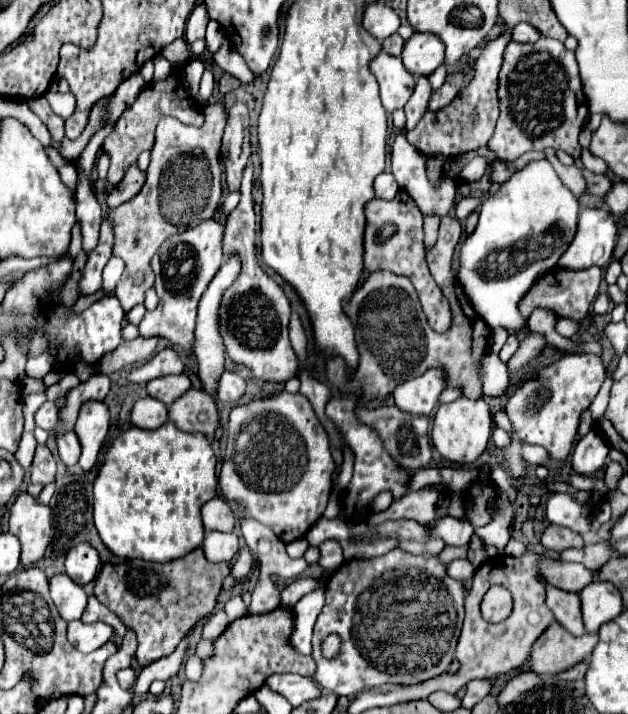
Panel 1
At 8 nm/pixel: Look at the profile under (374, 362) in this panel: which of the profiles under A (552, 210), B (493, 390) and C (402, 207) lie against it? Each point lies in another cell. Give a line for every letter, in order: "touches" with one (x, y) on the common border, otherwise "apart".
A: touches (470, 301)
B: touches (481, 371)
C: touches (442, 293)

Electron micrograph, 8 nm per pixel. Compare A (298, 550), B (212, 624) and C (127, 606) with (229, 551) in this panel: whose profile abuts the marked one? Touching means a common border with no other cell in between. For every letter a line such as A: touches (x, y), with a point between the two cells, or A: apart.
A: apart
B: apart
C: touches (208, 559)

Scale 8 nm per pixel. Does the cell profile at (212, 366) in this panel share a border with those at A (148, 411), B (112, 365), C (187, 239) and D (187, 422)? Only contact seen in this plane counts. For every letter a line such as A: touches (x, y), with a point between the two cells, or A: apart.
A: apart
B: apart
C: touches (199, 301)
D: touches (208, 394)

